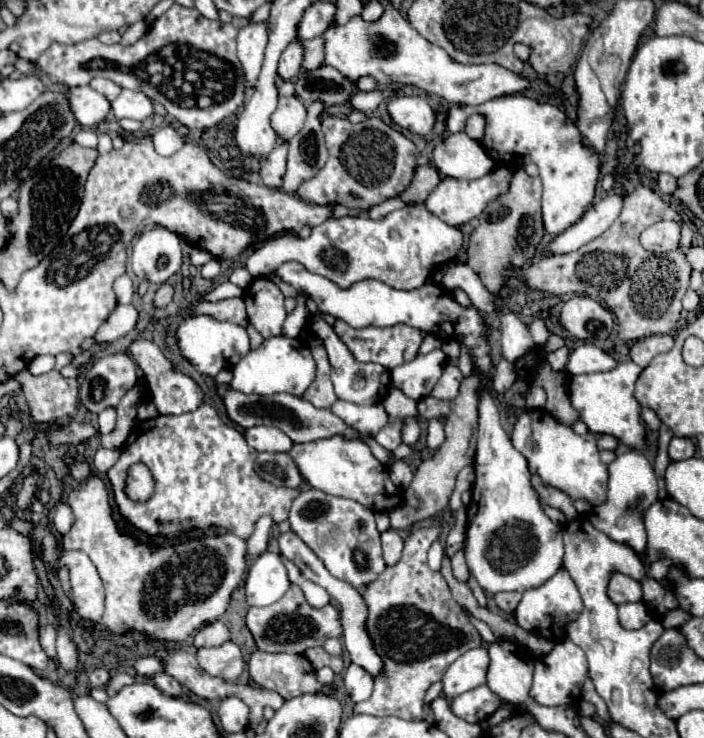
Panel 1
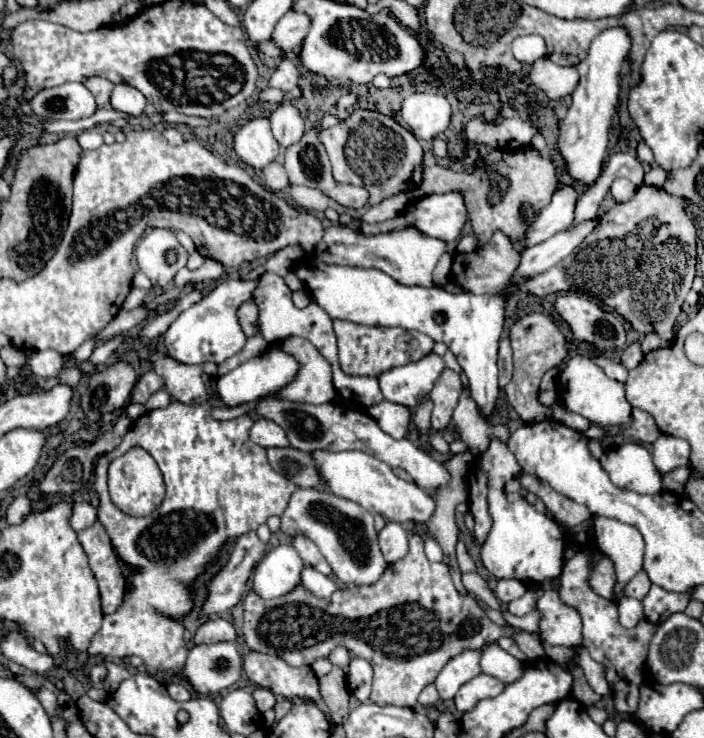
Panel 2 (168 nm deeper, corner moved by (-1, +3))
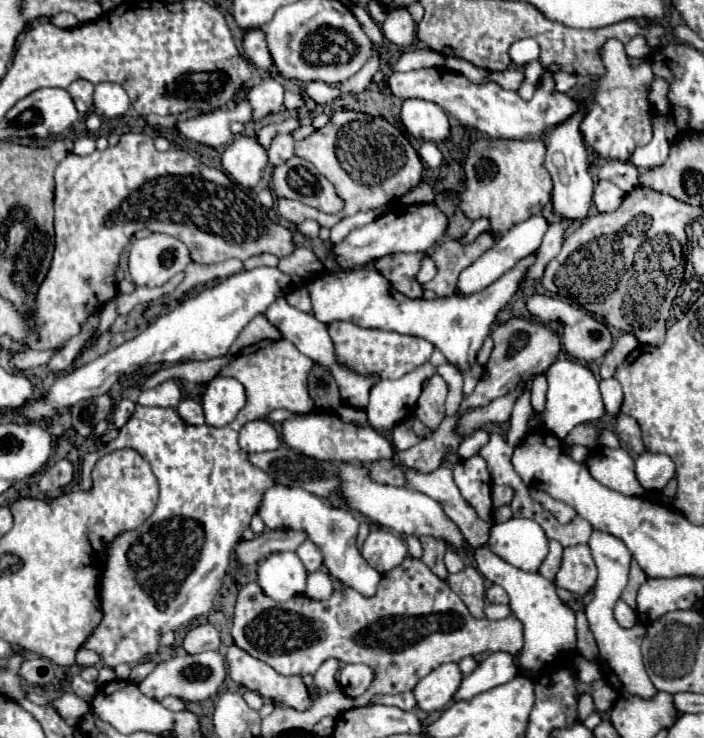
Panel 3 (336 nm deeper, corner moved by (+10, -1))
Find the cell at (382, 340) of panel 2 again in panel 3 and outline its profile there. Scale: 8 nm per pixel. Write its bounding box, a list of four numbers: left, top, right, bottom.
[327,321,435,379]

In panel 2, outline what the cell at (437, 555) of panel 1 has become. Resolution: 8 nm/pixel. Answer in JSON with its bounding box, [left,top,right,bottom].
[424,537,442,561]

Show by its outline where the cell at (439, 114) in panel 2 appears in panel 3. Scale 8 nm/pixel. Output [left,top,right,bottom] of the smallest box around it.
[401,99,449,141]

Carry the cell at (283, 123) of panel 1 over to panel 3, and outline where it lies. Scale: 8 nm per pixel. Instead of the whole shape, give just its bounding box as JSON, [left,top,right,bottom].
[267,133,295,165]

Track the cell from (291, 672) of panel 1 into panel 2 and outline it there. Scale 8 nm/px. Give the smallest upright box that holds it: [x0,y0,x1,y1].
[244,651,320,703]

